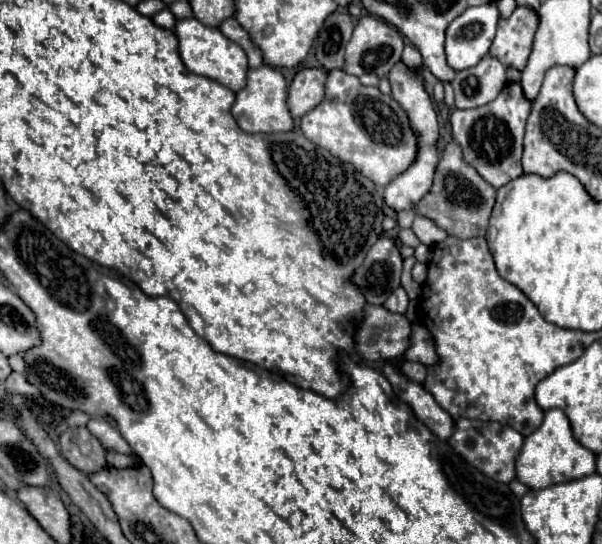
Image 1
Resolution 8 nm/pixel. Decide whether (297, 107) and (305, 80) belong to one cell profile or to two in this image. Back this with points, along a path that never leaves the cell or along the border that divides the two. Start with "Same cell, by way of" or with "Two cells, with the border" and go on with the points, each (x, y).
Same cell, by way of (301, 93)

